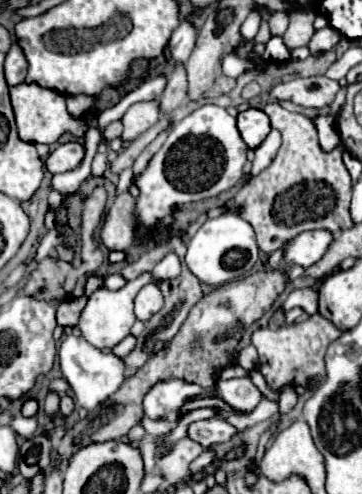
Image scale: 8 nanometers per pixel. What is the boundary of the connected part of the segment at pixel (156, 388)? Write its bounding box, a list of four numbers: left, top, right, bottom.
[145,379,217,421]

